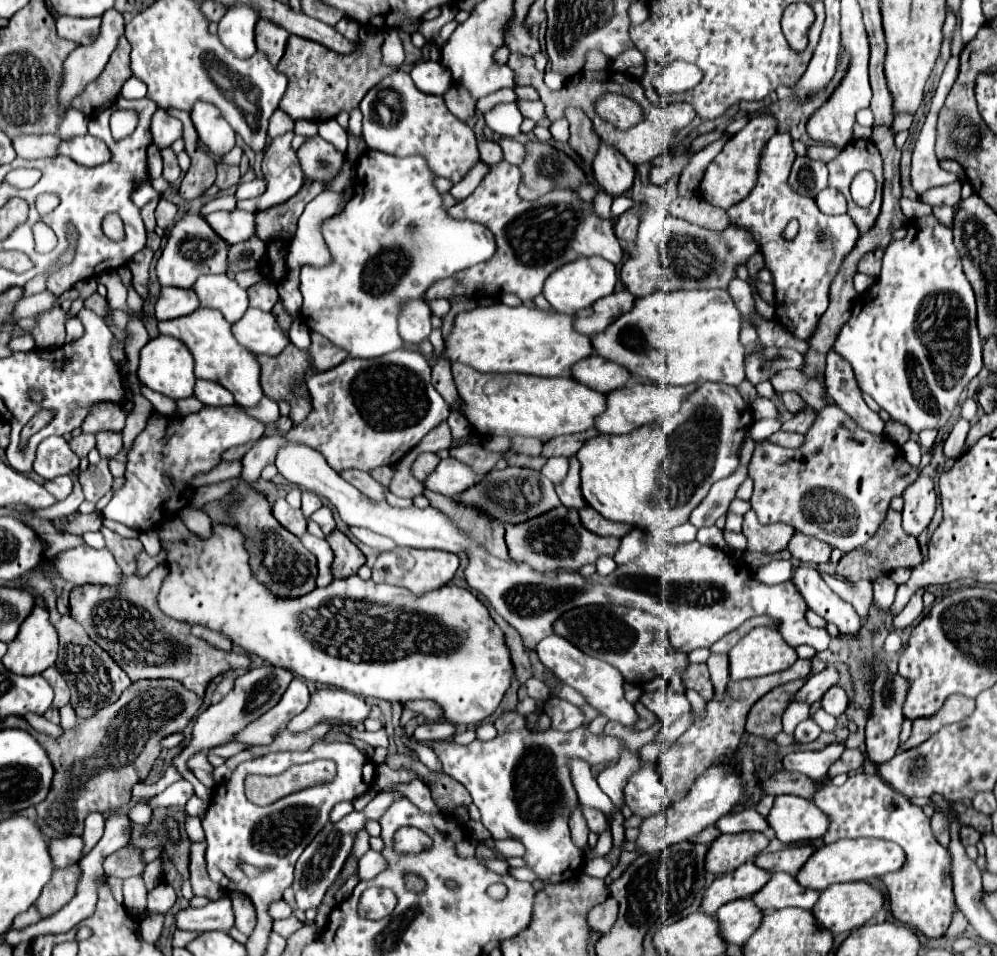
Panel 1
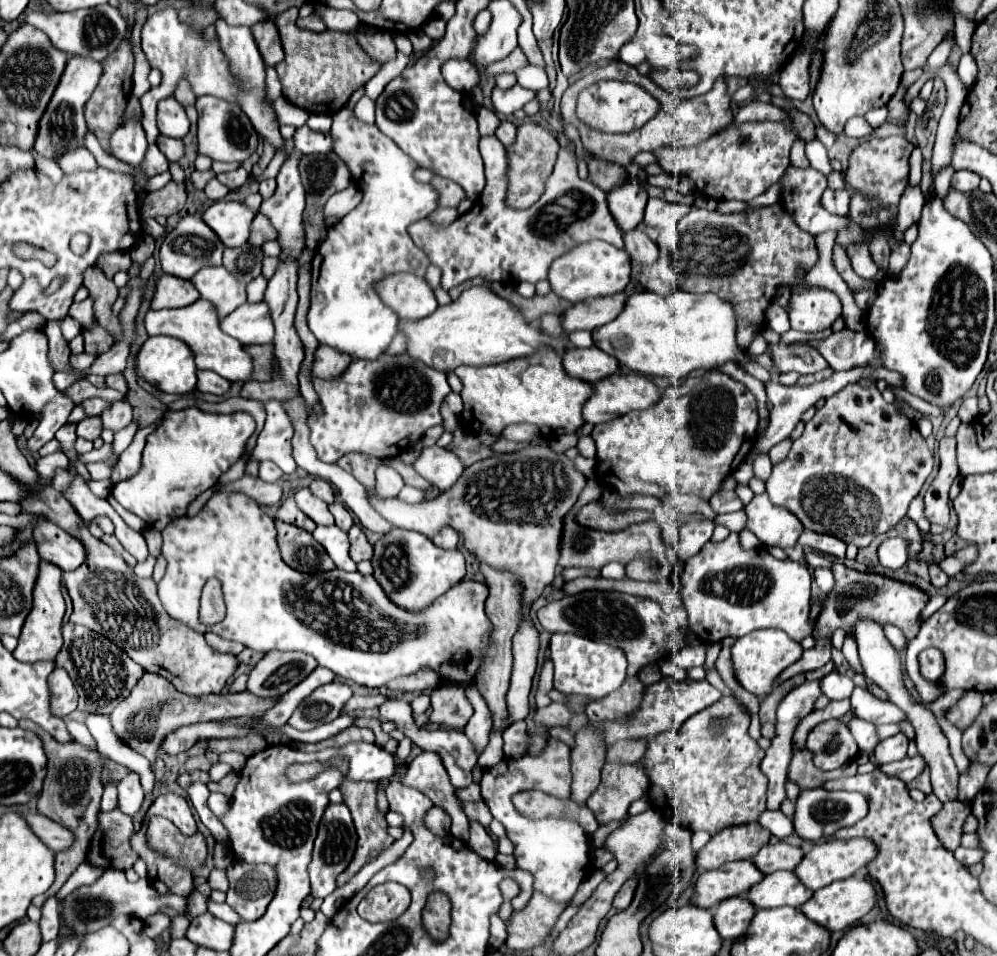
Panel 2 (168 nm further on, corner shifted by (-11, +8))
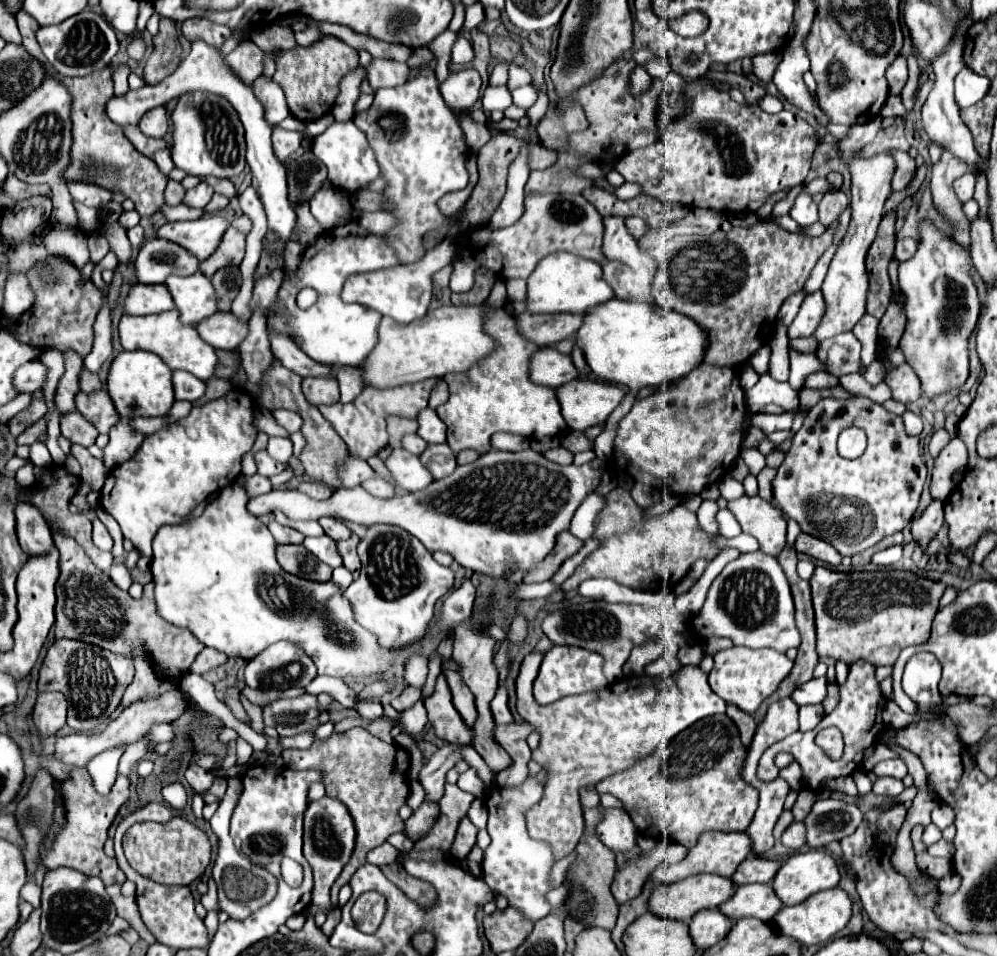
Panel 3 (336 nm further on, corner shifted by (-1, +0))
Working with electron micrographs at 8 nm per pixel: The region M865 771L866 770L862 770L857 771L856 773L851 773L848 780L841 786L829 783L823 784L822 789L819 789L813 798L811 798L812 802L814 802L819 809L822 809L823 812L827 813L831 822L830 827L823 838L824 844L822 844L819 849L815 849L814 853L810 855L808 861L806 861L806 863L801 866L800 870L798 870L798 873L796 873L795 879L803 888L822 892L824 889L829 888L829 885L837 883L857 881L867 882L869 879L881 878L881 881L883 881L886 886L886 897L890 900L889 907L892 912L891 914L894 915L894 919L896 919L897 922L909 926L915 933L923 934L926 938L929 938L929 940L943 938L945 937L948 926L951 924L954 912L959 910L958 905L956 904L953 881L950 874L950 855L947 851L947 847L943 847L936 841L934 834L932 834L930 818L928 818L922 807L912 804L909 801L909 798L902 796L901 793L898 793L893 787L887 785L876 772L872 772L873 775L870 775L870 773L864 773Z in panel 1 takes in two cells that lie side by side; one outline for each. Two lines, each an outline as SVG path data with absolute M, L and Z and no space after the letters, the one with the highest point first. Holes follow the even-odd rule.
M865 771L851 773L841 786L823 784L822 789L811 798L831 820L823 842L832 844L844 839L876 838L897 843L904 850L904 866L881 877L886 886L886 897L890 900L891 914L897 922L909 926L929 940L943 938L954 912L959 910L947 847L936 841L930 818L922 807L912 804L909 798L887 785L876 772L870 775Z
M876 838L844 839L832 844L822 844L815 849L808 861L795 875L796 881L803 888L822 892L829 885L837 883L878 879L886 873L898 871L905 863L904 850L897 843Z

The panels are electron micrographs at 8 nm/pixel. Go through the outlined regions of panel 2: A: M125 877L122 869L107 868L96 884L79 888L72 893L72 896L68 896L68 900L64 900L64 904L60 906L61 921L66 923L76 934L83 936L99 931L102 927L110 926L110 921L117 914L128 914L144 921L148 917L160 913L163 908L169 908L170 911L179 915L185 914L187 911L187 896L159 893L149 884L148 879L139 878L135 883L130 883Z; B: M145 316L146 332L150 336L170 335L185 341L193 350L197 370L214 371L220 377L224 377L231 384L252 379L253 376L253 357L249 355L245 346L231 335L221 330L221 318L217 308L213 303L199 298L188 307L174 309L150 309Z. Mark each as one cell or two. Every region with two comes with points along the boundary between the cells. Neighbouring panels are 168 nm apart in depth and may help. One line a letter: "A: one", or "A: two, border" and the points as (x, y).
A: one
B: one

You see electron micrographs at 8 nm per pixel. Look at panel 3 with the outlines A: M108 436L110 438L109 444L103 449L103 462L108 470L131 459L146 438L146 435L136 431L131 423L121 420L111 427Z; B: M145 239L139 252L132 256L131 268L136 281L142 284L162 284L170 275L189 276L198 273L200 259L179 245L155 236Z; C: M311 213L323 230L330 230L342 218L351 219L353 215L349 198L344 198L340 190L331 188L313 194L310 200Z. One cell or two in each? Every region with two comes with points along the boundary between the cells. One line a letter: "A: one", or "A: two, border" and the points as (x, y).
A: one
B: one
C: one

